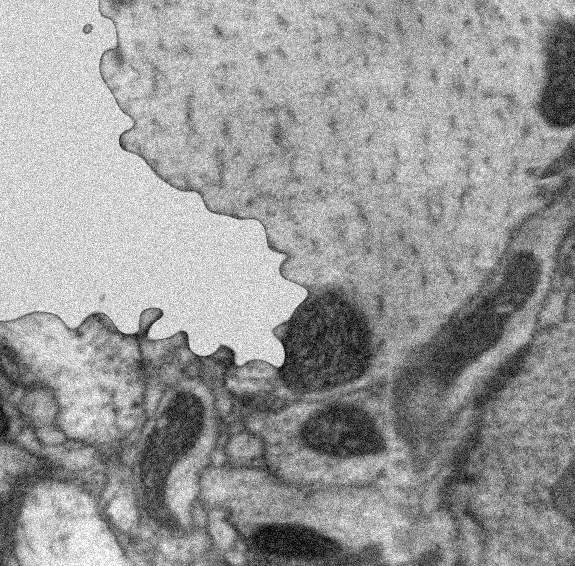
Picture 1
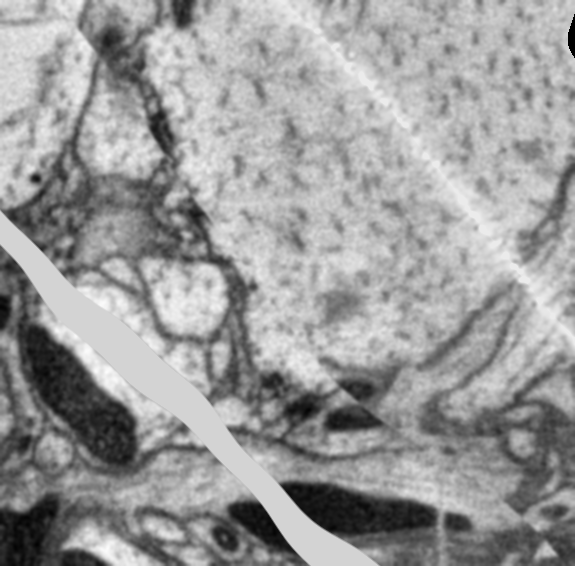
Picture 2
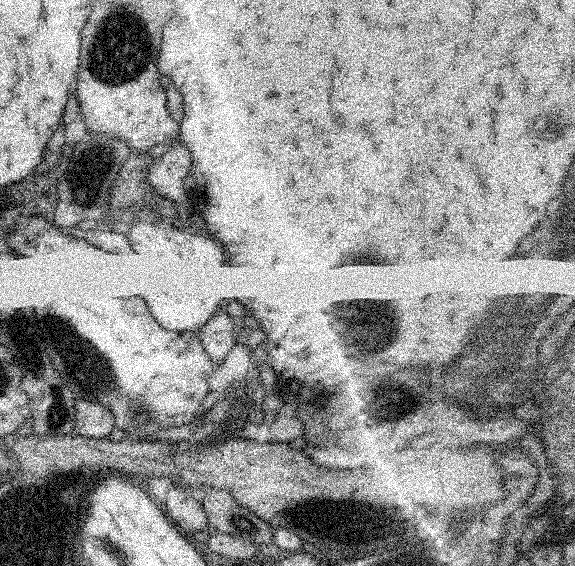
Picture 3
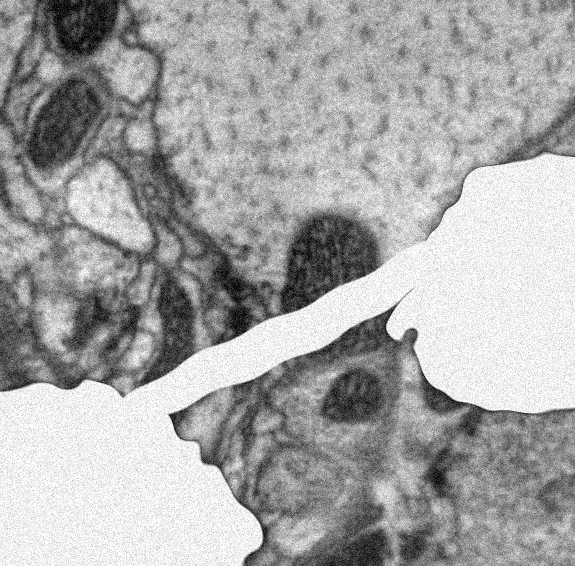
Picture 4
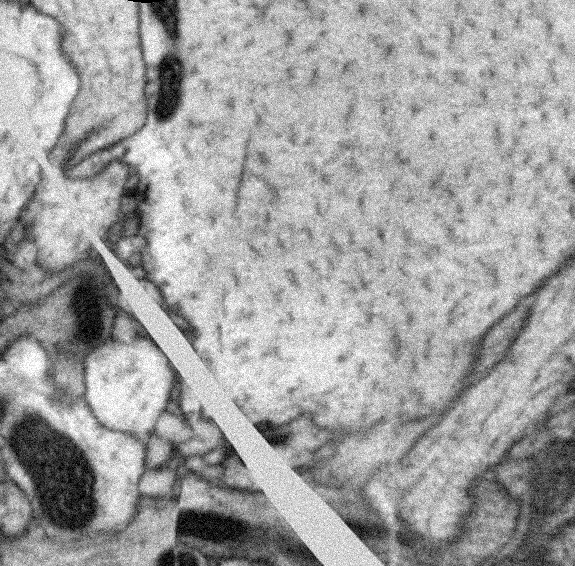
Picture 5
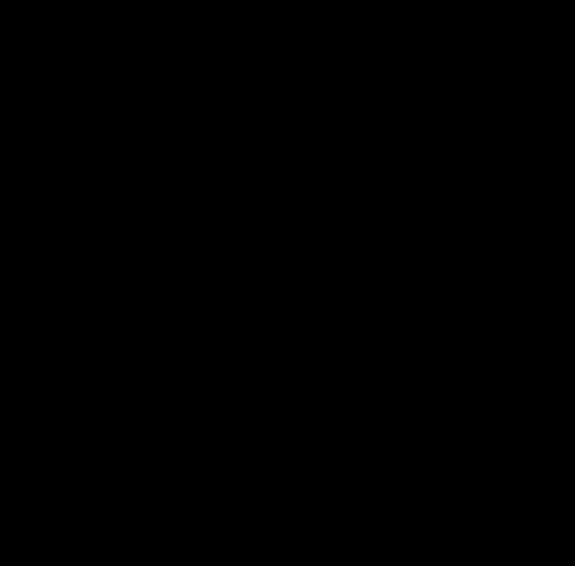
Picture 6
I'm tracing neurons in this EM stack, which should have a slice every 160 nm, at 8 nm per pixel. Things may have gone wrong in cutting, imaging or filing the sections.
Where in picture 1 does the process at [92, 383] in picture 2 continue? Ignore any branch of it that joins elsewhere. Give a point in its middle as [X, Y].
[95, 375]

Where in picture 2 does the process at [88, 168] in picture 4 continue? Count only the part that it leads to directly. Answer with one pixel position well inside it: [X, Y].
[190, 298]

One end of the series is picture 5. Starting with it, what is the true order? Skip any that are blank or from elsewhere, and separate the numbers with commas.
5, 2, 3, 1, 4

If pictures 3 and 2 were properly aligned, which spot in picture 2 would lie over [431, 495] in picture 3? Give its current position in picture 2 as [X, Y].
[431, 502]

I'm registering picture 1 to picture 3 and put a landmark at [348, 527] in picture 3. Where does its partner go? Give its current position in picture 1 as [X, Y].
[291, 548]

